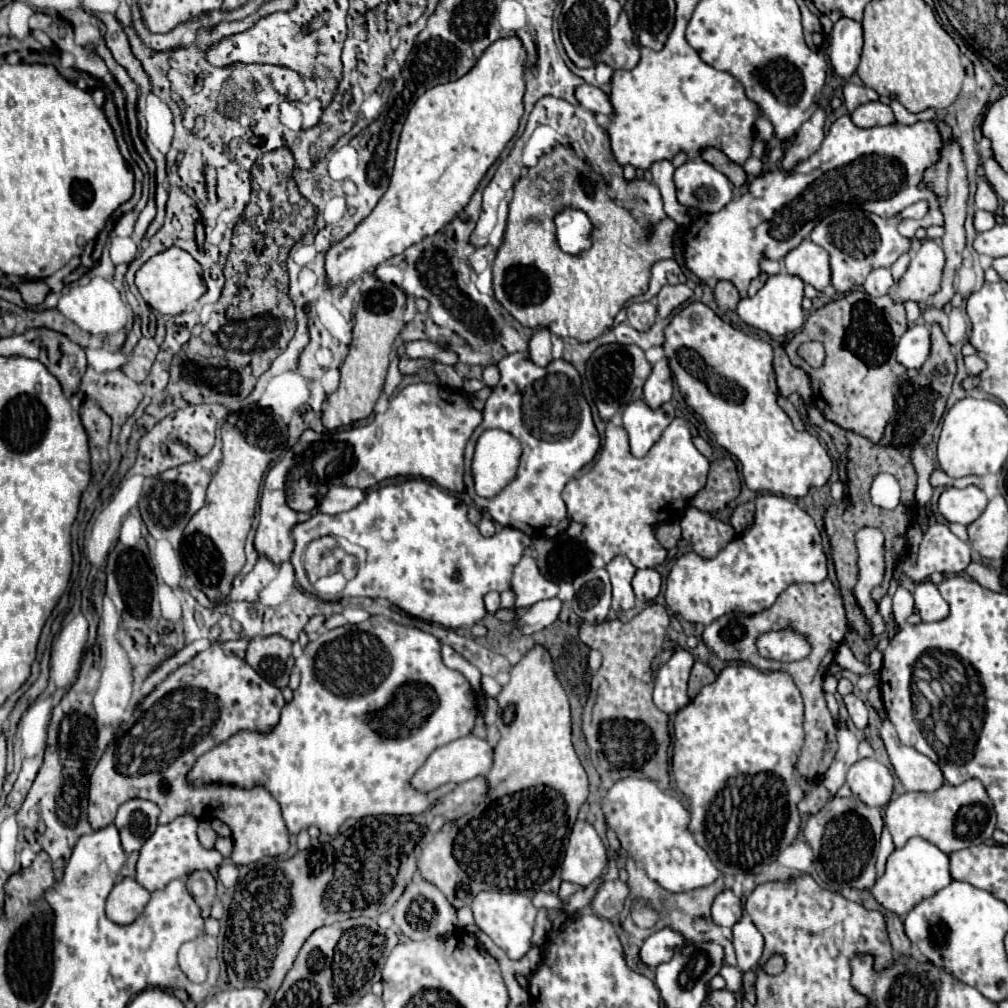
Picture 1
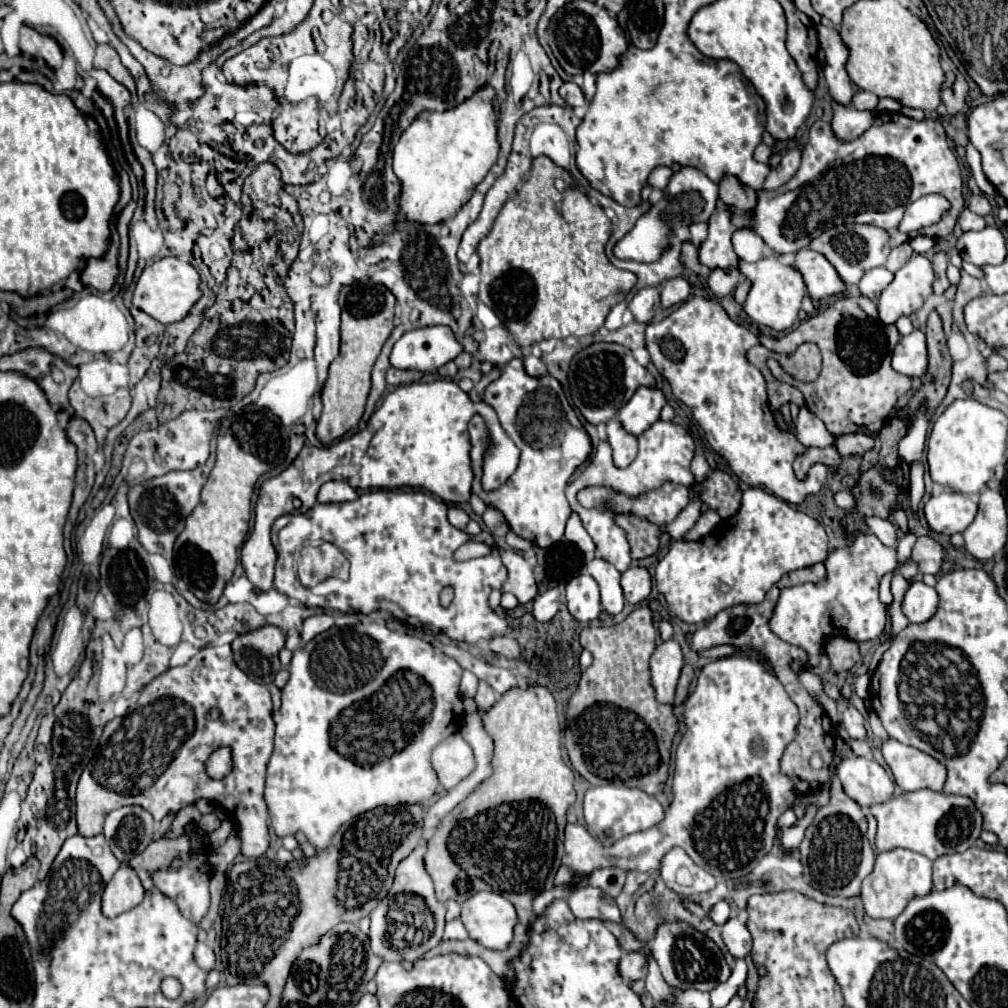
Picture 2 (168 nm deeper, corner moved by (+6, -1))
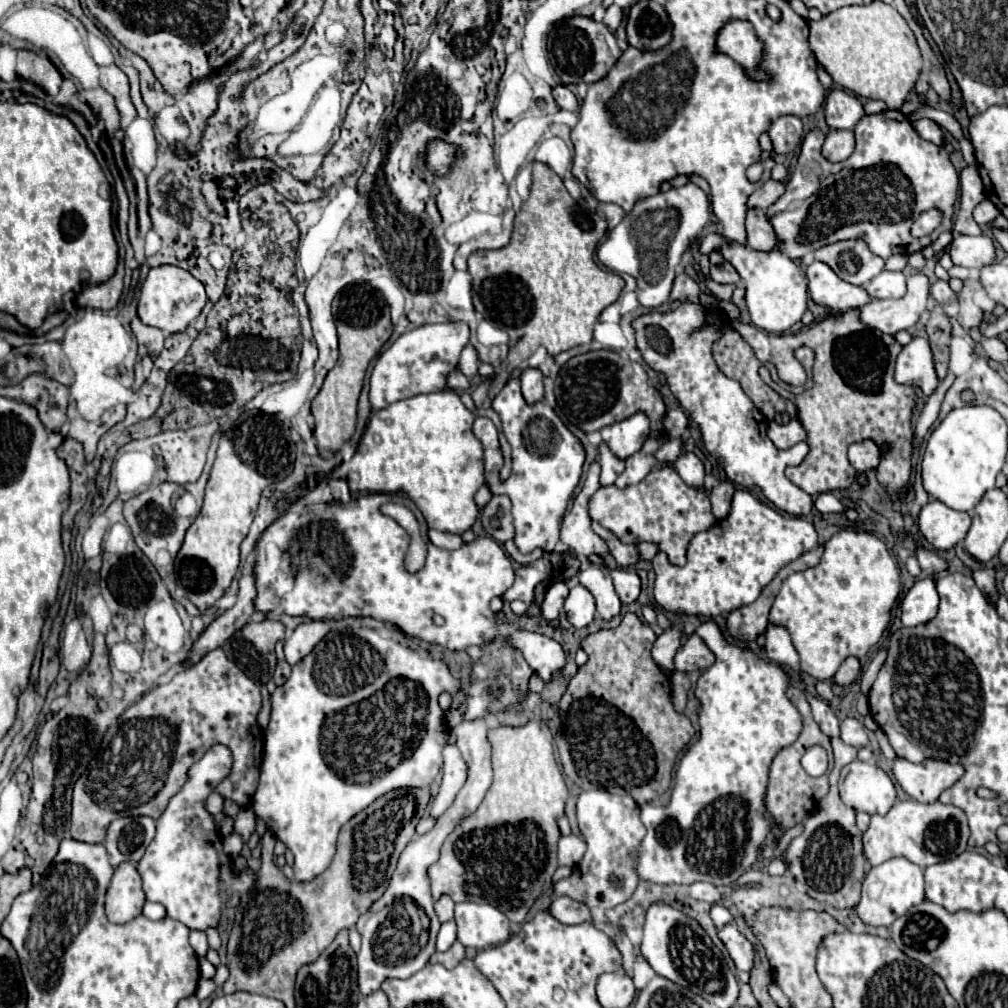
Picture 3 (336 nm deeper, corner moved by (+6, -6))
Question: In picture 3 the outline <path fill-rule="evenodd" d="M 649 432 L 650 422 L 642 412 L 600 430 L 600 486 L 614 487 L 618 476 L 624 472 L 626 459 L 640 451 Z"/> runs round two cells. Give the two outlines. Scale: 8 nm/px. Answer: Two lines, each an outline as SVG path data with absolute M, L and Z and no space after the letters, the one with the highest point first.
M638 412L620 422L605 426L600 430L601 443L610 449L620 460L640 451L645 440L649 437L650 422L645 414Z
M603 443L600 444L598 457L601 466L599 479L600 486L612 488L618 476L624 472L625 461L620 460L615 454L612 454L610 449Z

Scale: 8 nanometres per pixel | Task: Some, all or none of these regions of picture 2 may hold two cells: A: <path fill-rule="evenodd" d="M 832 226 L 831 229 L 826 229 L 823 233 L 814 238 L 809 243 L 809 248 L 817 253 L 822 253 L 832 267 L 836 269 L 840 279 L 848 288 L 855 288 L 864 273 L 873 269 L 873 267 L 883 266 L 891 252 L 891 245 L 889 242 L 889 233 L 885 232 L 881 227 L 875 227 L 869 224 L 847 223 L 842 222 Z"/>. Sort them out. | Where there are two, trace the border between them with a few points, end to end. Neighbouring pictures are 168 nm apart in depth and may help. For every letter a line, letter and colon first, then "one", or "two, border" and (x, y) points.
A: one

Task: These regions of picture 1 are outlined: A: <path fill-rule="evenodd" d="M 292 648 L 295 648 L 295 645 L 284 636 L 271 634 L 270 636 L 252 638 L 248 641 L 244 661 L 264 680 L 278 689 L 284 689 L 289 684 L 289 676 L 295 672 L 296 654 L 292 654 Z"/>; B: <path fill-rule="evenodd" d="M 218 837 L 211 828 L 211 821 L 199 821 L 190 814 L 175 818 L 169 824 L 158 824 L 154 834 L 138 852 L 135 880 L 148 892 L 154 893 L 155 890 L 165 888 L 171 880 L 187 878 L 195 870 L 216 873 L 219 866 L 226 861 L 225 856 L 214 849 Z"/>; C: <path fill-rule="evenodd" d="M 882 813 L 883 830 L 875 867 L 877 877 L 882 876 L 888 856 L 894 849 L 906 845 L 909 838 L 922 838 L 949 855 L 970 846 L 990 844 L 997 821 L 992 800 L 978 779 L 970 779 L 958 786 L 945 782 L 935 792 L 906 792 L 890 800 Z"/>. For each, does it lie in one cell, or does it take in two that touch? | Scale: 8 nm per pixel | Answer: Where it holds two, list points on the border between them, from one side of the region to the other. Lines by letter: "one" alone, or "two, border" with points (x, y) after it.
A: one
B: two, border (199, 821), (196, 829), (197, 840), (204, 847), (213, 849)
C: two, border (883, 825), (889, 831), (891, 842), (895, 848)

